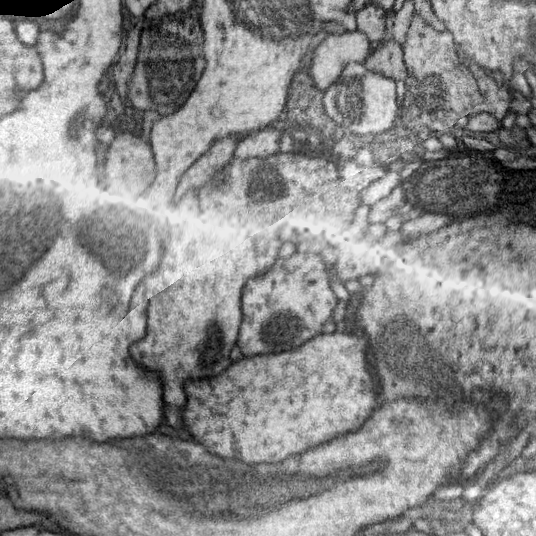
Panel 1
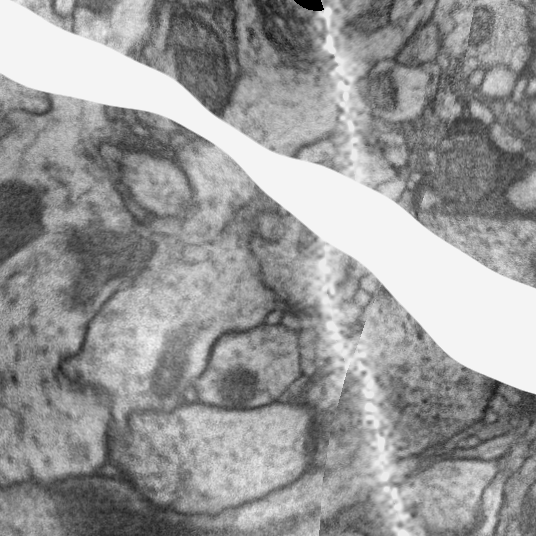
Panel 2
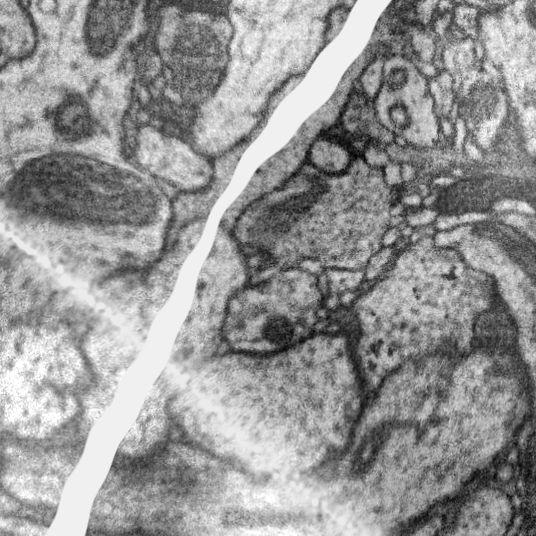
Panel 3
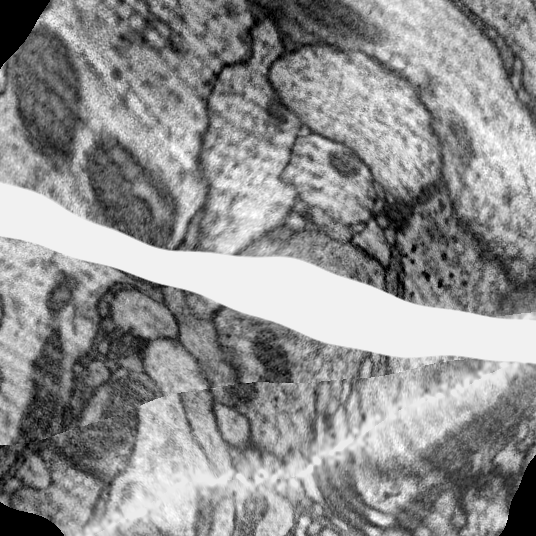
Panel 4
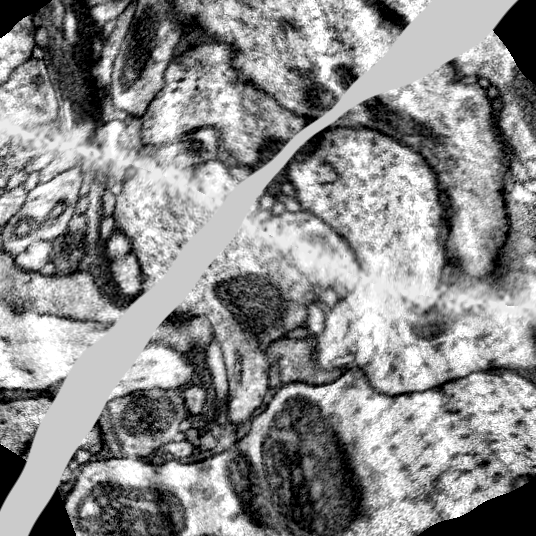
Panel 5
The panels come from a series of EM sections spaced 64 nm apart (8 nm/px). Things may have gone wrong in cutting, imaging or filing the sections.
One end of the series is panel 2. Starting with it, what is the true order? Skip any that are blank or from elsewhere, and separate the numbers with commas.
2, 1, 4, 3, 5

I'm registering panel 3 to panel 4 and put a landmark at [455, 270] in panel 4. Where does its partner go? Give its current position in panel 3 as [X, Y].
[421, 329]

